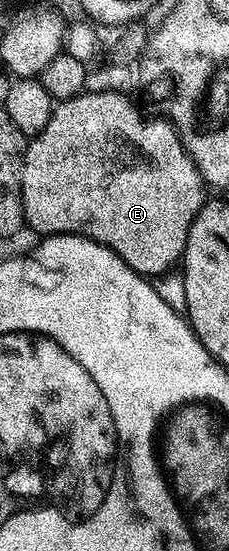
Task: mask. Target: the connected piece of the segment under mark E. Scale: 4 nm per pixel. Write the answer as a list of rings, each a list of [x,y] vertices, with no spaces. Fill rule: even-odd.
[[[85,91],[70,99],[60,100],[54,106],[51,113],[51,121],[47,121],[47,129],[40,131],[38,135],[28,140],[23,157],[23,169],[21,170],[21,204],[25,210],[25,223],[33,231],[38,231],[38,236],[48,237],[51,235],[81,235],[85,239],[93,239],[99,245],[110,247],[112,251],[117,247],[159,247],[157,251],[147,251],[147,277],[164,275],[170,270],[173,262],[180,260],[185,254],[188,230],[192,222],[199,214],[201,206],[206,202],[206,184],[203,182],[197,167],[190,161],[181,145],[181,139],[173,124],[163,117],[144,119],[133,108],[130,96],[125,93],[113,91]]]

